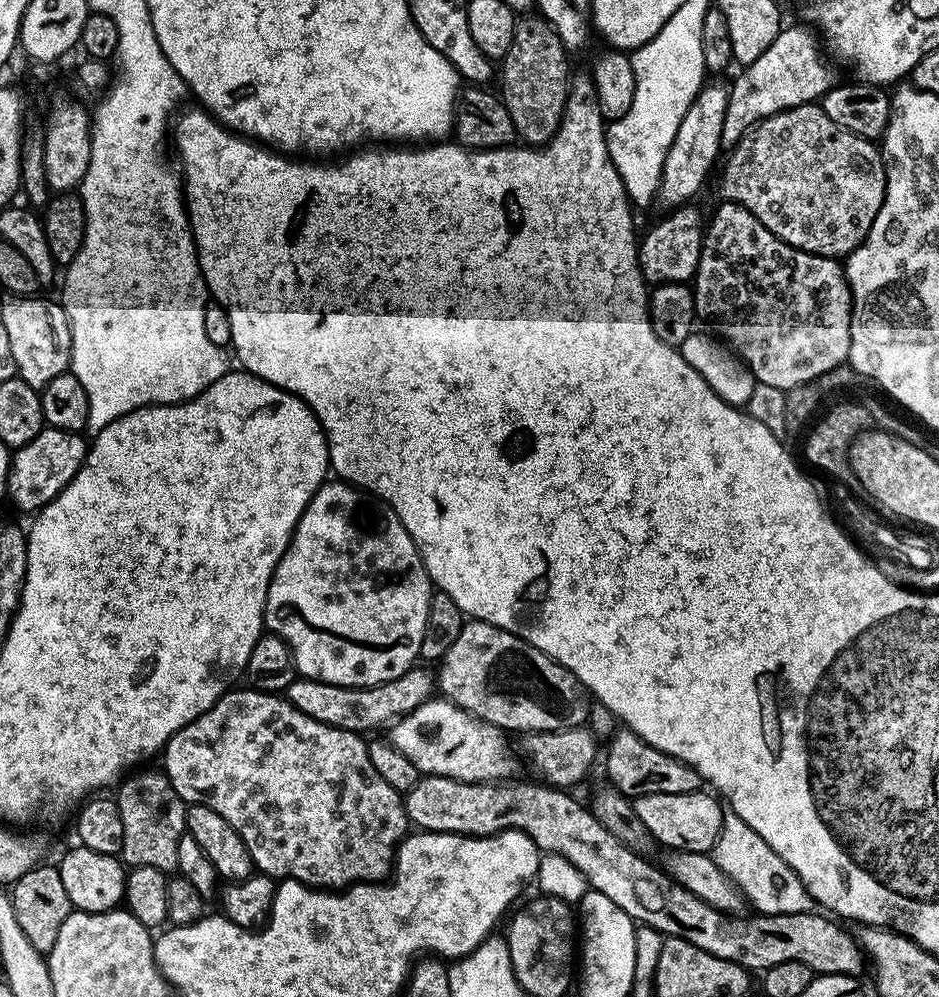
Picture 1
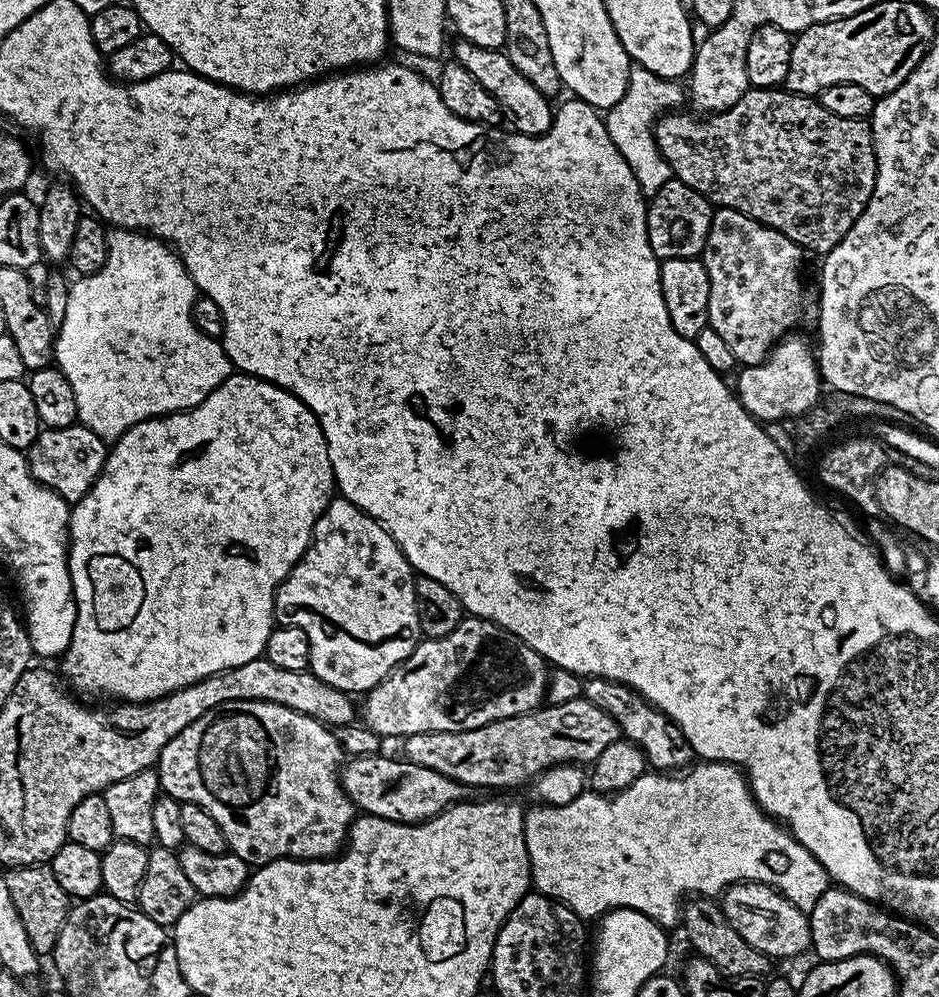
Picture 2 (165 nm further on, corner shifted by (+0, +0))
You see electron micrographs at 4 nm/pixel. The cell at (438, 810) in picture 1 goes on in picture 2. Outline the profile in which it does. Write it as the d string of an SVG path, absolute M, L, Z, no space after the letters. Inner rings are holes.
M384 755L353 756L340 769L340 785L361 813L399 824L420 824L465 799L465 785L454 778L446 778L438 770L426 770L426 766L418 766L407 758L391 760Z

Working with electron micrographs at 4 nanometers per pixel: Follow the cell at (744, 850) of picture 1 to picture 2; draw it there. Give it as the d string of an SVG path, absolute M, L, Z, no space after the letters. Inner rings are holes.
M710 760L689 767L683 774L645 774L632 785L626 786L625 789L612 795L600 795L597 792L585 790L568 804L539 807L533 812L525 811L524 814L524 841L528 851L528 867L532 869L531 883L534 885L535 891L560 901L575 916L581 918L589 918L588 916L599 918L604 913L612 912L616 908L633 908L646 914L651 920L655 920L661 928L668 930L671 929L670 926L675 920L677 923L681 919L682 901L685 898L691 897L693 894L700 898L716 898L731 884L739 884L745 880L757 880L760 884L768 884L772 888L777 888L785 898L794 902L794 906L798 906L798 910L809 913L816 905L816 900L822 898L825 888L830 884L828 871L820 865L818 858L814 858L814 854L810 854L810 850L806 850L806 846L799 844L787 828L781 826L760 808L752 796L752 789L748 787L745 773L734 764Z

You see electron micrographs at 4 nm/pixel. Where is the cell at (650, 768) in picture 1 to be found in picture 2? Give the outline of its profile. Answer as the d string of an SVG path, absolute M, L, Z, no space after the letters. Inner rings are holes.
M590 676L583 681L583 699L594 702L594 706L606 710L606 714L610 714L614 722L618 722L621 737L640 748L649 769L660 774L672 774L677 770L687 769L693 763L694 753L682 730L678 730L670 717L659 712L653 704L648 703L645 696L630 686L614 682L610 678Z

